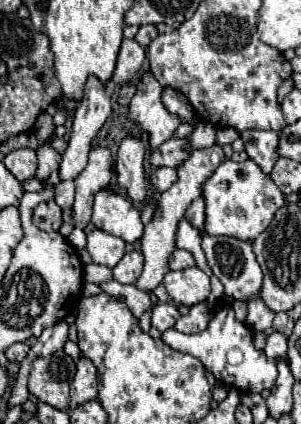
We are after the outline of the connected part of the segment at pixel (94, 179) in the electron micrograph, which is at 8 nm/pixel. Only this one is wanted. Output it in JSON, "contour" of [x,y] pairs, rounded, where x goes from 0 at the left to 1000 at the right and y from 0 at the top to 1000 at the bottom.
{"contour":[[[316,344],[296,363],[289,396],[249,420],[249,533],[282,542],[302,524],[302,472],[329,443],[362,439],[375,415],[375,373],[362,349]]]}

